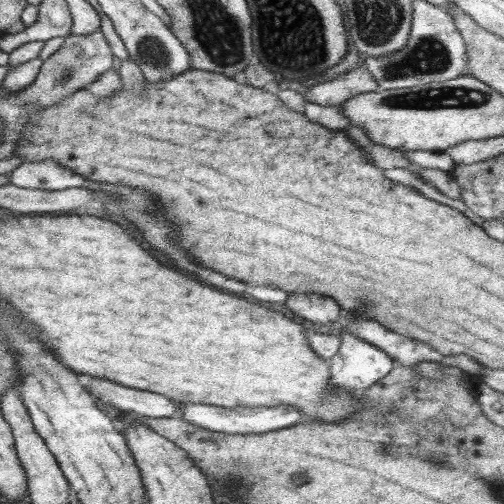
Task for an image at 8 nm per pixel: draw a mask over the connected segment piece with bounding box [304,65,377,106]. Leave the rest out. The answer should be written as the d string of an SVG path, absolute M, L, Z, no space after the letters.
M365 65L339 74L328 82L314 82L304 98L320 106L336 106L359 94L374 92L377 82Z

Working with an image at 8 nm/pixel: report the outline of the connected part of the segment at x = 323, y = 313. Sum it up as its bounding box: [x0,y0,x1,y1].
[285,292,340,330]

